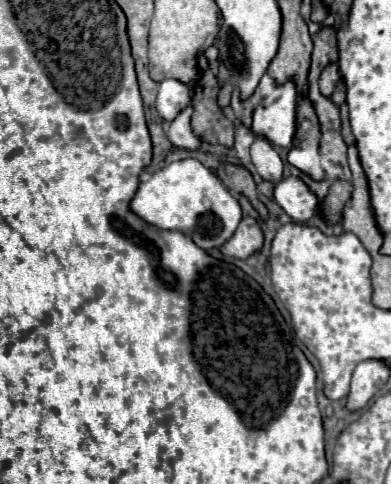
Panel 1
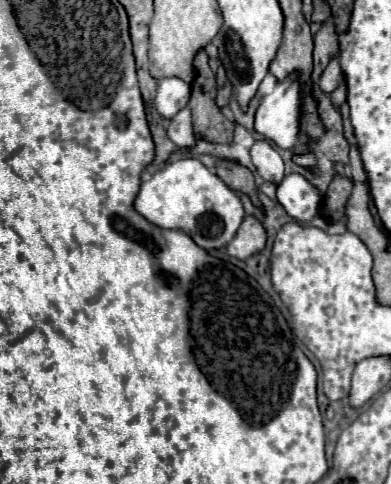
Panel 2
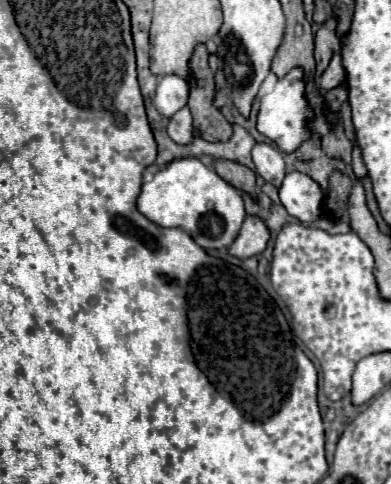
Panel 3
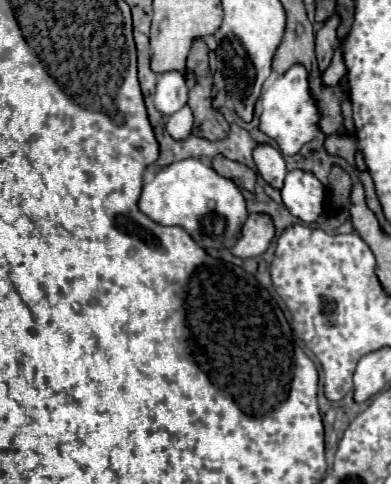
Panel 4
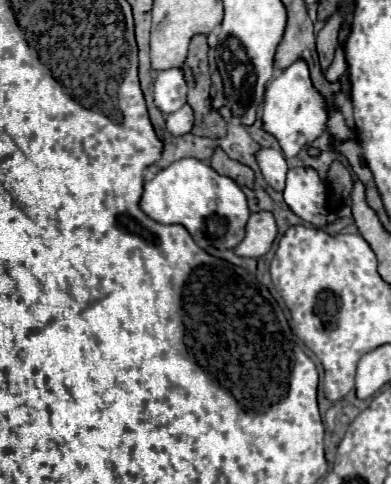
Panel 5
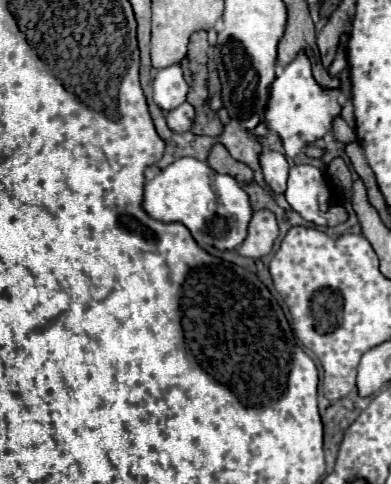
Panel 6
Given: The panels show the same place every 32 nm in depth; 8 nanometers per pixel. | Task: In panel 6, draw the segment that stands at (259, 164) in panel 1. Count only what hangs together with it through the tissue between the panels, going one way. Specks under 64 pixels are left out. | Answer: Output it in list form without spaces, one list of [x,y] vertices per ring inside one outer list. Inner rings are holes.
[[[264,152],[260,156],[262,172],[266,184],[272,188],[274,194],[284,194],[286,192],[286,180],[288,180],[288,162],[286,156],[280,152]]]

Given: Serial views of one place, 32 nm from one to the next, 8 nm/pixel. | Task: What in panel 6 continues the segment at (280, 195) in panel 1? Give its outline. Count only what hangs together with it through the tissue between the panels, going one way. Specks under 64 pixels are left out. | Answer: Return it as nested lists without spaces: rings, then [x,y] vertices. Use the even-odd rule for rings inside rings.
[[[310,164],[290,168],[286,200],[292,210],[316,226],[338,226],[348,220],[348,210],[332,202],[332,188],[324,172]]]

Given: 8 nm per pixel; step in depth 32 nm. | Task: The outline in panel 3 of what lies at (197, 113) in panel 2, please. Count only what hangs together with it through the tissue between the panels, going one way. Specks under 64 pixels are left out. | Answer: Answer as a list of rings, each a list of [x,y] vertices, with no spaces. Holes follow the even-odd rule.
[[[198,44],[190,56],[190,100],[188,108],[194,116],[194,130],[200,138],[218,142],[228,140],[232,124],[226,122],[222,112],[212,104],[214,100],[214,74],[208,68],[208,50]]]

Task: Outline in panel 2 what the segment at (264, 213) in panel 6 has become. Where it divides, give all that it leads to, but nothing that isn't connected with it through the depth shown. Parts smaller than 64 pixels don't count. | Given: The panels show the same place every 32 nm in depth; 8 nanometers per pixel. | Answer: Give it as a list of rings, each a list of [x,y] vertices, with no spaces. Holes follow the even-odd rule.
[[[246,216],[240,230],[236,232],[234,240],[226,246],[226,252],[234,258],[246,260],[252,254],[262,252],[264,246],[266,246],[266,230],[264,230],[262,222],[254,216]]]

